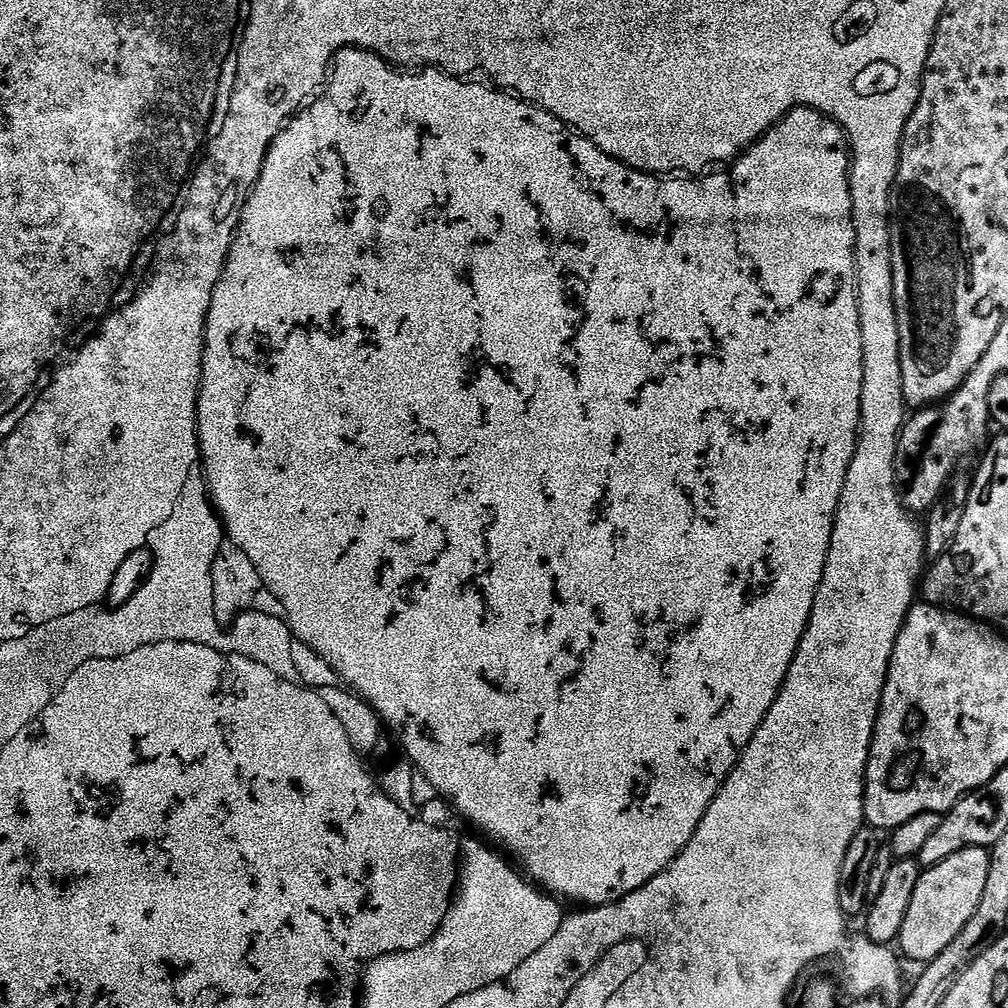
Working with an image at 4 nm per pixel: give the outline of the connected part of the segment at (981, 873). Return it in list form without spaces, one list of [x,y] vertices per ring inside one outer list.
[[[983,846],[958,850],[958,854],[946,858],[946,862],[923,869],[914,898],[910,898],[910,910],[898,941],[899,951],[905,957],[908,955],[910,959],[917,960],[920,966],[938,958],[938,954],[942,954],[942,950],[946,950],[946,946],[950,946],[950,942],[962,934],[966,922],[974,918],[974,910],[978,910],[978,902],[982,902],[982,893],[986,891],[988,875],[990,852]]]

